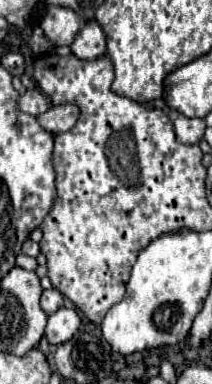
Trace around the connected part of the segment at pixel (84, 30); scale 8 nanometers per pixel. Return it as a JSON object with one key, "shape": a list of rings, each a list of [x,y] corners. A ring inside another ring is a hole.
{"shape":[[[88,20],[76,34],[70,50],[78,58],[98,58],[106,54],[106,36],[96,20]]]}

